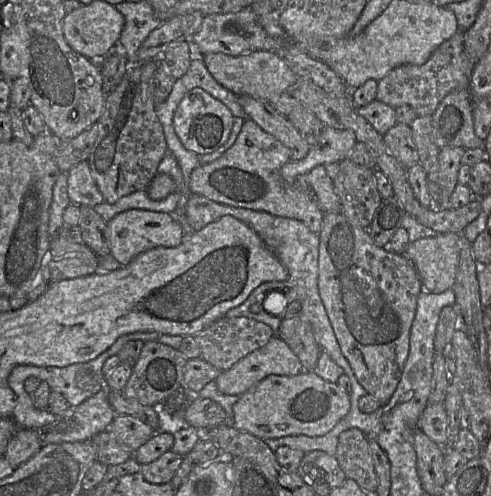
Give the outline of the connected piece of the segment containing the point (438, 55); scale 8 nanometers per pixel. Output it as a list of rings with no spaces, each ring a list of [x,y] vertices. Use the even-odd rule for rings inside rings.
[[[464,32],[455,33],[441,44],[423,65],[401,65],[392,69],[378,82],[376,99],[397,108],[408,105],[418,116],[433,115],[442,100],[454,90],[470,88],[470,79],[475,65],[468,59],[464,49]]]

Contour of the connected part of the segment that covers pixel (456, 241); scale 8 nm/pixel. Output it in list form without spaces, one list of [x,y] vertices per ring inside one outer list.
[[[446,233],[410,243],[405,255],[413,262],[424,290],[442,293],[453,288],[461,237]]]

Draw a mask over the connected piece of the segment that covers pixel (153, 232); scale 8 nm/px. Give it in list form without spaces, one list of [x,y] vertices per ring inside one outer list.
[[[132,209],[116,215],[108,223],[110,253],[122,265],[129,264],[139,254],[156,247],[176,247],[186,235],[181,224],[170,213]]]

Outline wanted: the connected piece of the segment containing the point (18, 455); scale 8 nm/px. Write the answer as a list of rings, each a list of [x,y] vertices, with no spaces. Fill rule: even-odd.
[[[18,428],[10,438],[5,457],[14,467],[26,462],[42,447],[42,432],[30,428]]]

